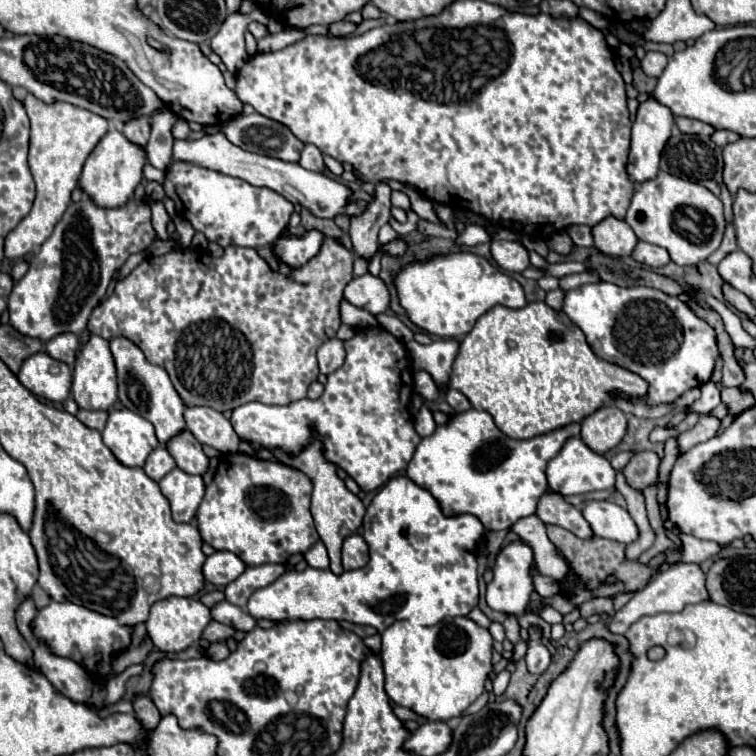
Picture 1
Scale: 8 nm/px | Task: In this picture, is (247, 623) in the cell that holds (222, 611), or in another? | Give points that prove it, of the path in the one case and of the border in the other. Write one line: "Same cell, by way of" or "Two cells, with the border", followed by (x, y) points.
Same cell, by way of (236, 615)

